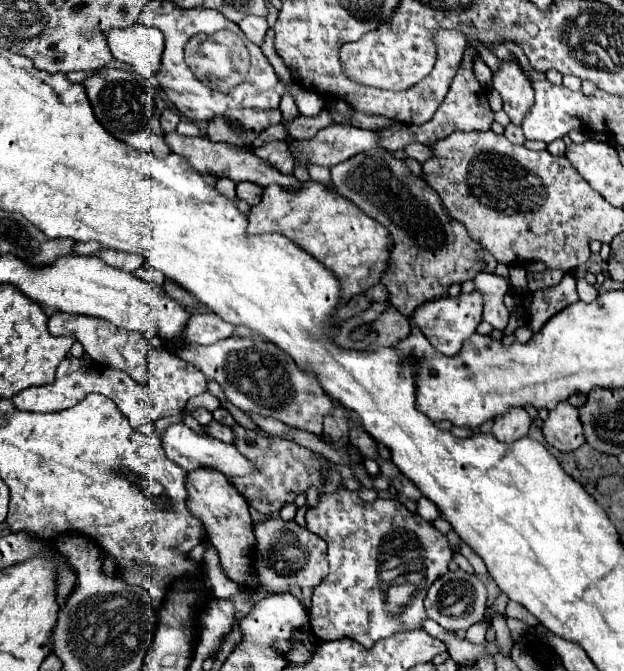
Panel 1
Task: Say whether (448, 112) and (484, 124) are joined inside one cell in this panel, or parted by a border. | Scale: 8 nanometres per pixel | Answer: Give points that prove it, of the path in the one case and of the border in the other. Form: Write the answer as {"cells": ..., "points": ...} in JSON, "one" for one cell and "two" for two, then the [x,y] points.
{"cells":"one","points":[[465,120]]}

